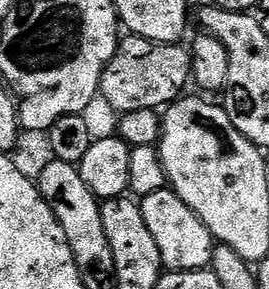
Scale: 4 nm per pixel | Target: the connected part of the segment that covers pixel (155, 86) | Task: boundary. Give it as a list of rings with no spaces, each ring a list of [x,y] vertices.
[[[136,36],[120,39],[115,56],[107,64],[101,77],[100,97],[105,98],[118,115],[139,112],[140,110],[160,111],[177,101],[186,93],[185,85],[190,85],[193,73],[193,55],[184,45],[175,42],[156,42]]]

